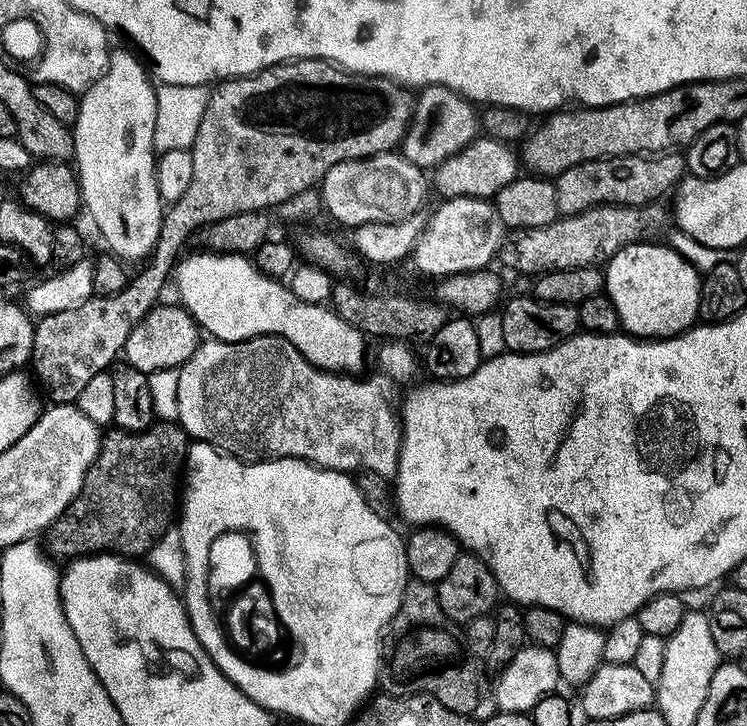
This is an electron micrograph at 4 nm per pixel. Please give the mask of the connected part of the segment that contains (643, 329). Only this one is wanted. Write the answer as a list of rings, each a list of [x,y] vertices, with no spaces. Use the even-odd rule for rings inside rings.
[[[633,242],[603,265],[603,291],[618,310],[620,327],[633,338],[667,338],[687,332],[702,308],[702,276],[684,256],[664,244]]]

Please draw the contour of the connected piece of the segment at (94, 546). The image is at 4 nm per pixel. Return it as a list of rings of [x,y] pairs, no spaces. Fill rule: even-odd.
[[[174,420],[153,423],[151,428],[142,432],[127,432],[117,428],[111,431],[101,441],[100,453],[87,472],[82,491],[47,531],[47,549],[66,556],[68,560],[107,552],[115,552],[126,558],[143,557],[171,527],[175,519],[180,483],[190,447],[188,433]]]

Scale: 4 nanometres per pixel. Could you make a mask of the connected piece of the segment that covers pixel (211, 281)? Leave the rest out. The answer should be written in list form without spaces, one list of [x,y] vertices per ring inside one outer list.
[[[207,250],[196,252],[193,256],[182,259],[175,265],[174,279],[180,291],[180,300],[189,316],[209,337],[225,340],[228,344],[237,344],[255,336],[280,336],[291,342],[308,361],[316,368],[327,370],[333,374],[348,370],[352,364],[352,356],[356,356],[364,348],[365,333],[359,332],[352,324],[347,324],[331,307],[323,308],[320,303],[331,301],[334,280],[323,268],[304,262],[292,269],[292,292],[275,276],[267,276],[261,272],[247,255],[223,250]]]

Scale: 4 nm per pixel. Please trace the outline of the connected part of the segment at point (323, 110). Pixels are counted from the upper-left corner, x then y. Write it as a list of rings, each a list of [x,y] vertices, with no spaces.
[[[289,60],[283,64],[275,64],[273,68],[263,68],[261,72],[254,73],[253,76],[237,76],[231,80],[217,83],[211,89],[208,105],[202,114],[202,122],[196,131],[196,140],[192,143],[192,181],[182,194],[182,198],[171,205],[170,211],[165,215],[160,225],[160,238],[158,249],[174,256],[179,253],[180,247],[184,244],[184,239],[191,234],[195,228],[203,229],[211,226],[218,220],[224,220],[227,216],[239,216],[241,212],[254,212],[257,210],[268,210],[268,207],[277,206],[291,199],[299,192],[307,193],[308,187],[312,183],[319,181],[330,169],[344,160],[359,160],[365,156],[378,156],[388,154],[392,148],[401,143],[404,133],[408,131],[408,121],[412,118],[414,107],[413,97],[407,96],[405,89],[397,84],[395,80],[386,76],[365,76],[355,72],[347,71],[327,60]]]

